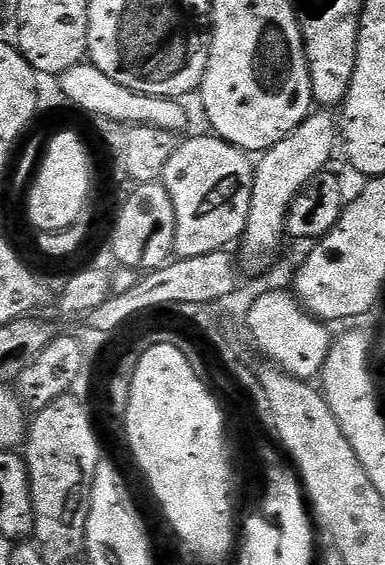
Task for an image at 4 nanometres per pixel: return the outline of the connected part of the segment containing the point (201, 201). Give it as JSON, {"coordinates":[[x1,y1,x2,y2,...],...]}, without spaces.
{"coordinates":[[206,134,187,142,179,141,160,179,176,212,174,254,178,258,208,256,208,252,226,250,241,239,248,224,255,163,239,146]]}

